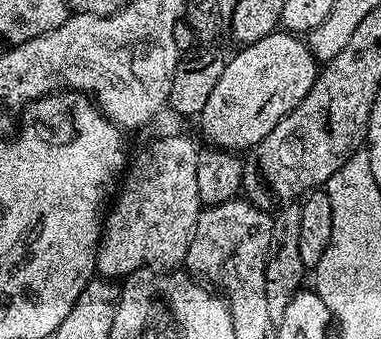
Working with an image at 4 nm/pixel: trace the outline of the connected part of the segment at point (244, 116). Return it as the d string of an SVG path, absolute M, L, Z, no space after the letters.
M285 31L272 32L238 50L235 57L227 60L224 75L220 75L212 95L208 95L200 122L211 146L249 151L312 91L320 65L301 36Z

